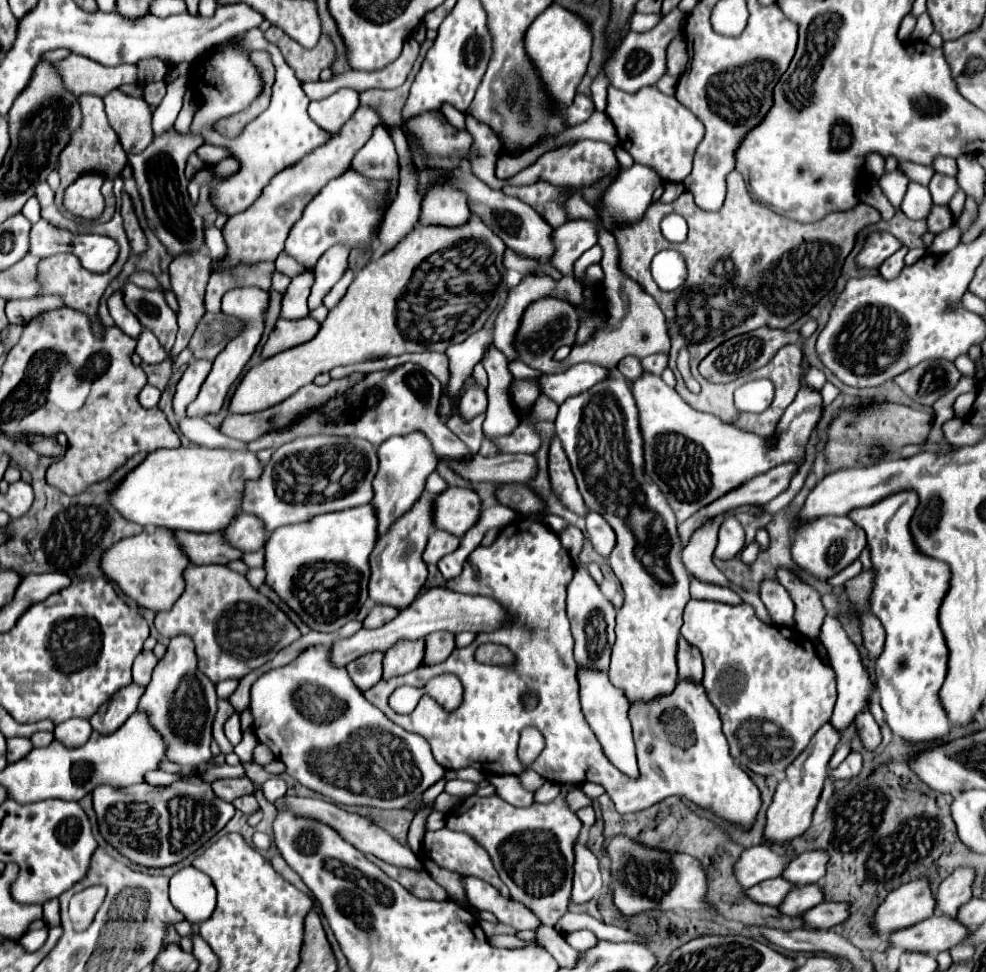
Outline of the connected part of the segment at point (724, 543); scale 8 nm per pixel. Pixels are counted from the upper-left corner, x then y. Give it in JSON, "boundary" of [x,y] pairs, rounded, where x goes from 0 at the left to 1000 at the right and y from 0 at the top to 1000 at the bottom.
{"boundary":[[[738,532],[728,548],[728,561],[724,573],[728,575],[742,575],[755,563],[755,544],[746,536],[746,532]]]}

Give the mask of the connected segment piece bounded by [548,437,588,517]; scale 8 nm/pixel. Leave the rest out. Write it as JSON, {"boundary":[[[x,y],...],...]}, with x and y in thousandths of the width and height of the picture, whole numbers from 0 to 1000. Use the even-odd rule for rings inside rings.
{"boundary":[[[562,450],[558,456],[558,464],[556,464],[556,489],[558,489],[558,499],[562,509],[584,530],[594,530],[596,524],[590,515],[590,509],[584,501],[584,493],[580,489],[580,484],[574,466],[568,458],[568,452]]]}

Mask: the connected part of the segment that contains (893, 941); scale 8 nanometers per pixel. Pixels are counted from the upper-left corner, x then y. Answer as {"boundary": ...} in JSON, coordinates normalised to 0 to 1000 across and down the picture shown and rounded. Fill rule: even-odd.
{"boundary":[[[947,939],[937,950],[929,950],[917,958],[909,958],[903,962],[903,972],[913,974],[915,978],[923,980],[955,980],[963,978],[972,970],[976,970],[978,962],[984,956],[976,954],[972,945],[957,945],[955,941]]]}

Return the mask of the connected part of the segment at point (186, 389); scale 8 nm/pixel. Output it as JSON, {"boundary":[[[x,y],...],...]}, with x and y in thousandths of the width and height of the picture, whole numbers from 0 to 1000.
{"boundary":[[[195,371],[191,376],[191,380],[187,382],[185,390],[178,396],[178,404],[176,404],[176,425],[181,429],[189,427],[189,419],[201,408],[201,402],[209,390],[209,386],[213,384],[215,373],[213,371]]]}

